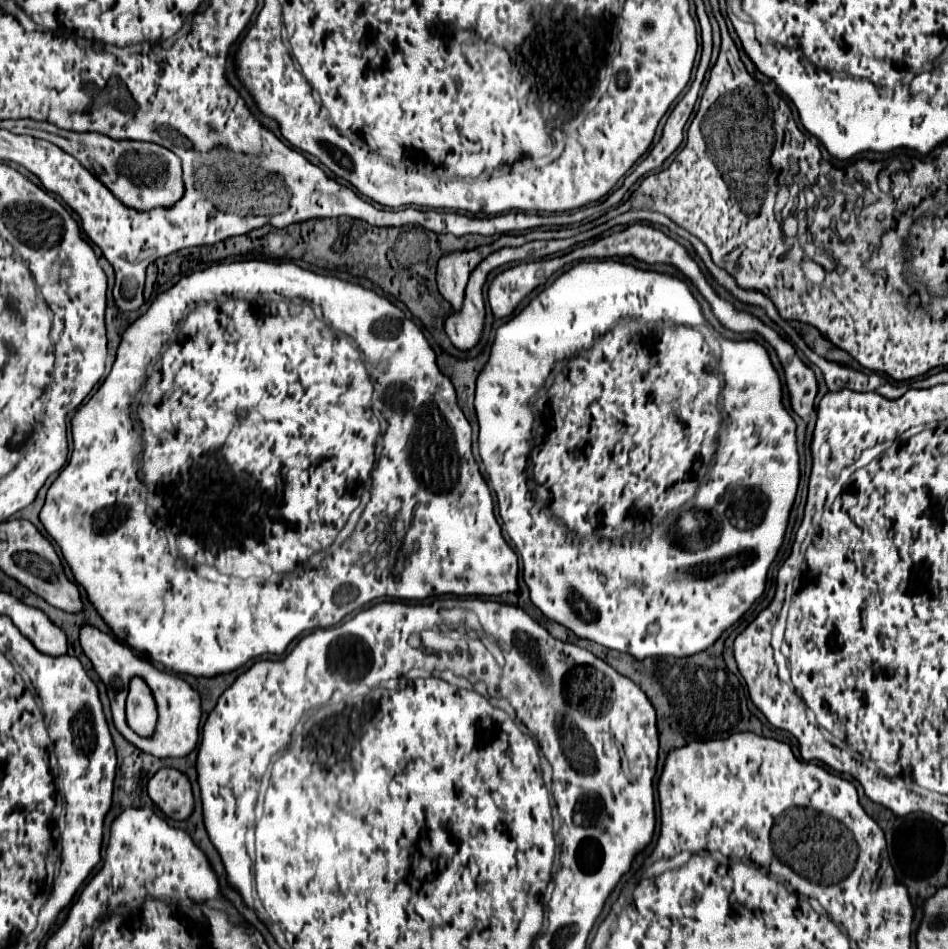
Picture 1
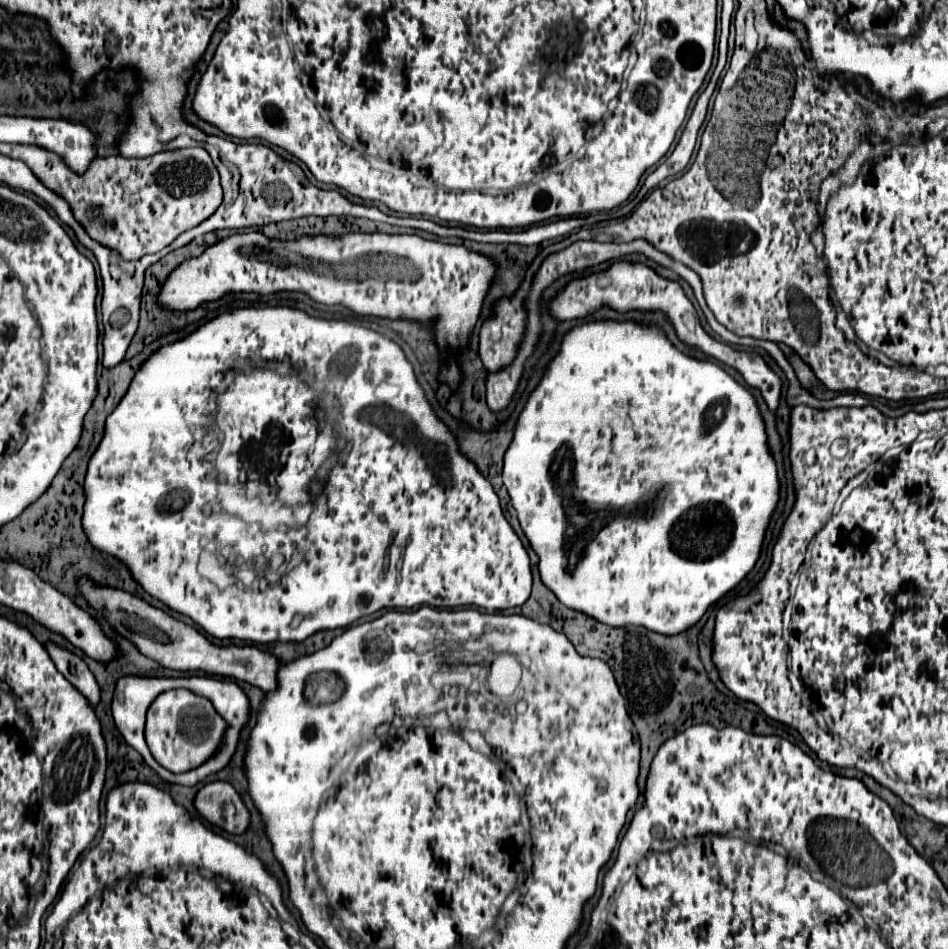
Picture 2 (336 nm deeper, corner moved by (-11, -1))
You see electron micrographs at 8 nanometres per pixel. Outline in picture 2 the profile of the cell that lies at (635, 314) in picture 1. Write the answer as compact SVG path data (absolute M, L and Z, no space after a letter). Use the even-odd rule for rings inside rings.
M592 320L574 326L564 334L558 354L546 364L538 386L528 396L516 420L512 444L504 454L502 480L512 498L520 526L532 550L540 558L540 578L564 606L612 628L644 626L664 636L678 636L696 626L716 600L720 600L748 576L760 558L768 524L780 502L778 468L768 446L764 418L752 390L738 384L716 362L700 360L678 350L660 326L642 324L636 320ZM568 482L574 482L572 494L576 492L578 498L568 496L564 502L560 488ZM660 482L666 482L666 488L650 498L650 488L656 488Z

